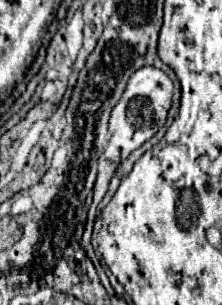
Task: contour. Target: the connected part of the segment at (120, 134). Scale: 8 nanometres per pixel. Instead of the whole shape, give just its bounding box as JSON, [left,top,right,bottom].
[91,66,173,218]

